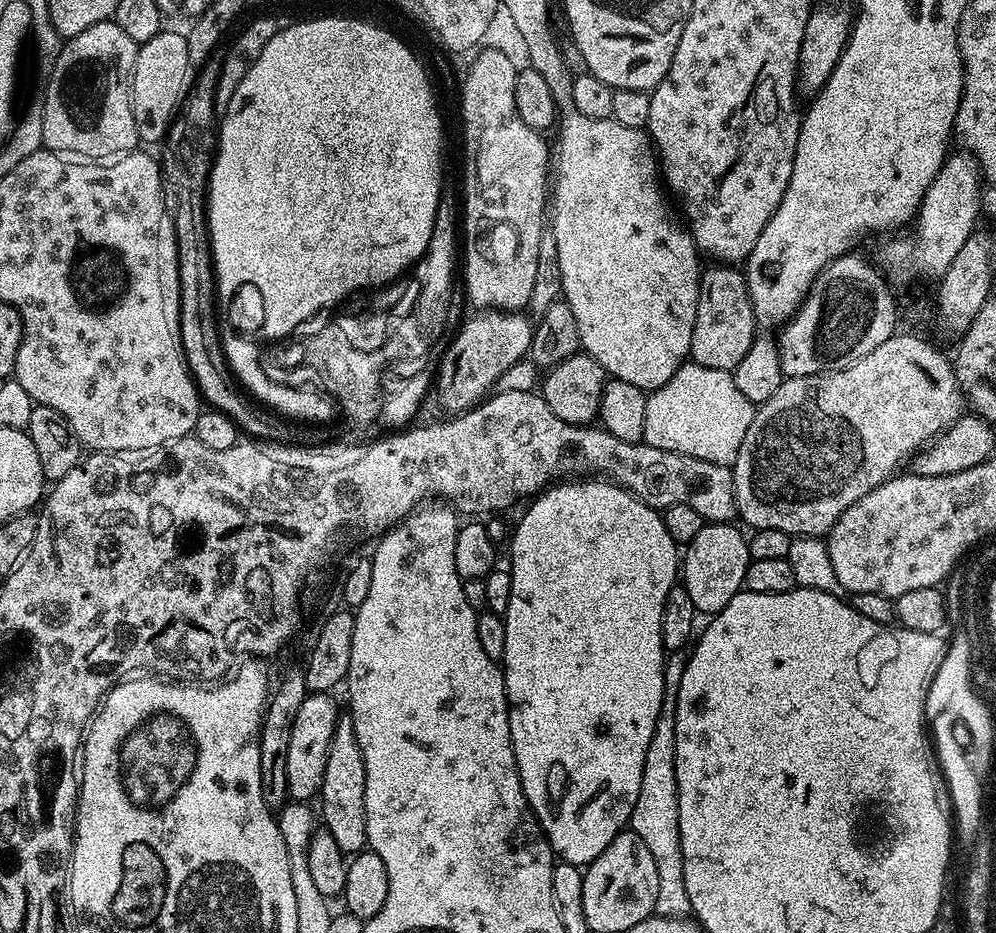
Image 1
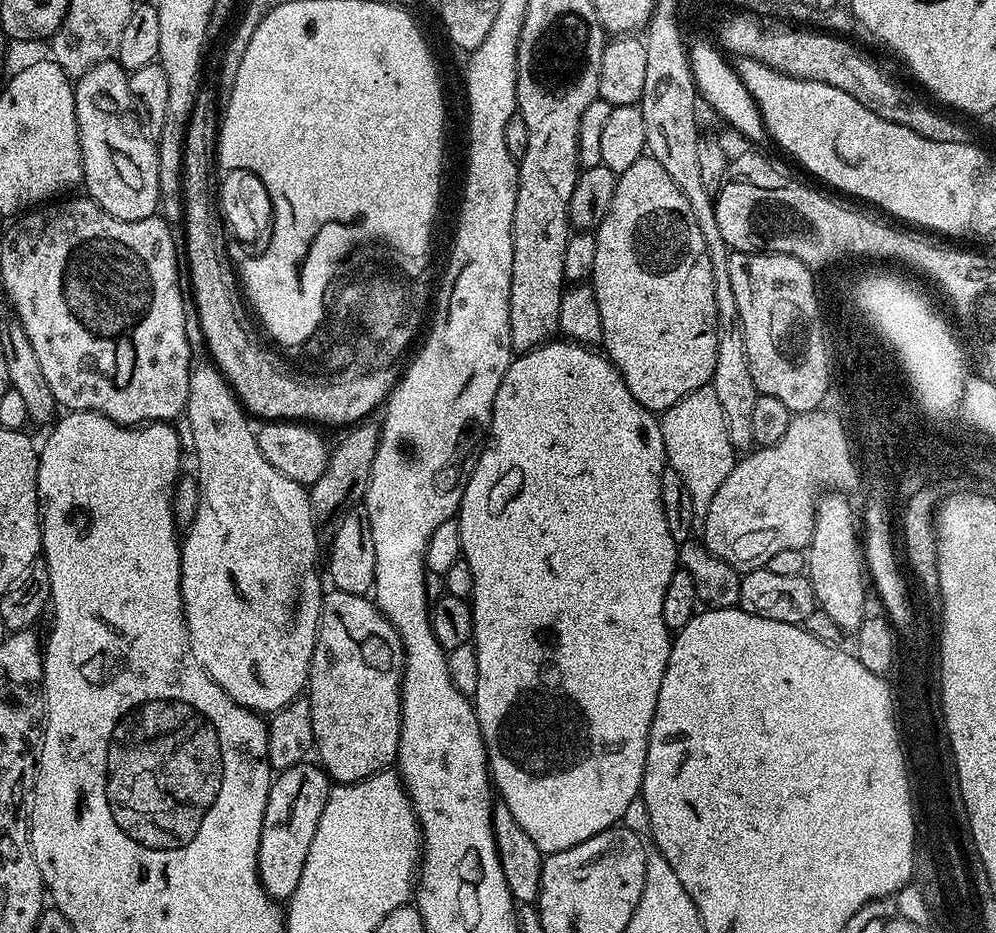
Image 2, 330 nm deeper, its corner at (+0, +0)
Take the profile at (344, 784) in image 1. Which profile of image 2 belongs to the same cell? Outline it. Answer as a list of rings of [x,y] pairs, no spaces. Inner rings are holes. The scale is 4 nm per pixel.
[[[325,591],[308,671],[306,695],[314,722],[315,755],[336,784],[357,784],[396,764],[404,644],[368,596]]]

